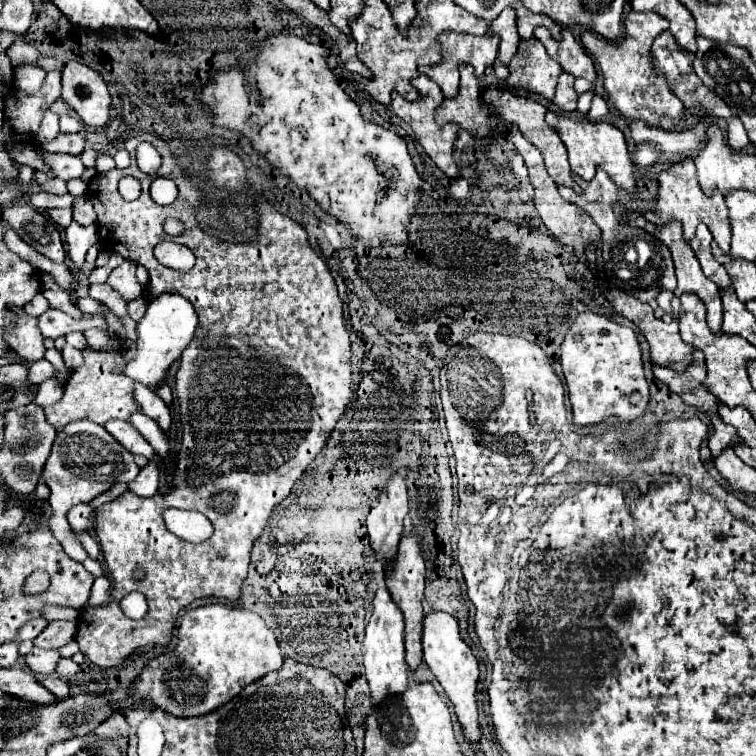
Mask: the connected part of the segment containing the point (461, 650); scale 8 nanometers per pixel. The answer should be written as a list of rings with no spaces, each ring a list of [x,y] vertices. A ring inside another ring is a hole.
[[[432,610],[424,616],[424,632],[422,632],[422,648],[424,648],[424,662],[434,672],[438,682],[442,684],[444,692],[454,704],[458,722],[464,728],[464,736],[470,742],[476,742],[480,736],[478,730],[478,710],[476,710],[476,682],[478,682],[478,662],[472,656],[470,648],[464,644],[458,632],[458,620],[442,610]]]

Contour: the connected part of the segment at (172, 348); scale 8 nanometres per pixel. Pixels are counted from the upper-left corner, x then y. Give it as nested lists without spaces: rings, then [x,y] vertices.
[[[162,294],[162,296],[154,298],[148,304],[144,318],[136,322],[136,334],[138,334],[136,360],[130,362],[122,372],[130,378],[136,378],[138,382],[142,382],[148,388],[156,388],[164,380],[170,364],[176,358],[180,358],[182,350],[192,342],[192,338],[196,334],[196,326],[198,326],[196,310],[190,302],[186,302],[184,296]]]

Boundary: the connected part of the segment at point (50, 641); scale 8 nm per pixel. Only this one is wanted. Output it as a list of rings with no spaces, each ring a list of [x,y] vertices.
[[[54,620],[48,622],[48,626],[34,638],[34,644],[38,648],[60,648],[74,640],[76,634],[76,622],[64,622],[64,620]]]

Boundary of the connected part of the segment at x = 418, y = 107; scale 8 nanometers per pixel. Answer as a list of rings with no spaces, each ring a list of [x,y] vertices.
[[[434,86],[434,94],[432,94],[432,96],[426,96],[424,90],[422,90],[422,94],[420,94],[420,98],[418,98],[416,102],[406,102],[404,98],[394,100],[394,102],[392,102],[392,110],[394,110],[396,116],[400,116],[404,122],[410,124],[410,128],[412,128],[414,134],[416,134],[416,140],[422,144],[422,148],[426,150],[426,154],[436,162],[436,166],[438,166],[440,170],[444,170],[444,174],[446,174],[448,178],[458,178],[458,176],[460,176],[460,168],[458,168],[458,164],[456,164],[456,160],[454,160],[454,142],[456,142],[456,138],[458,138],[458,130],[460,130],[460,128],[454,126],[454,124],[448,124],[446,130],[444,130],[444,128],[440,128],[440,126],[436,124],[436,120],[434,120],[436,108],[440,108],[442,98],[444,98],[442,92]]]

